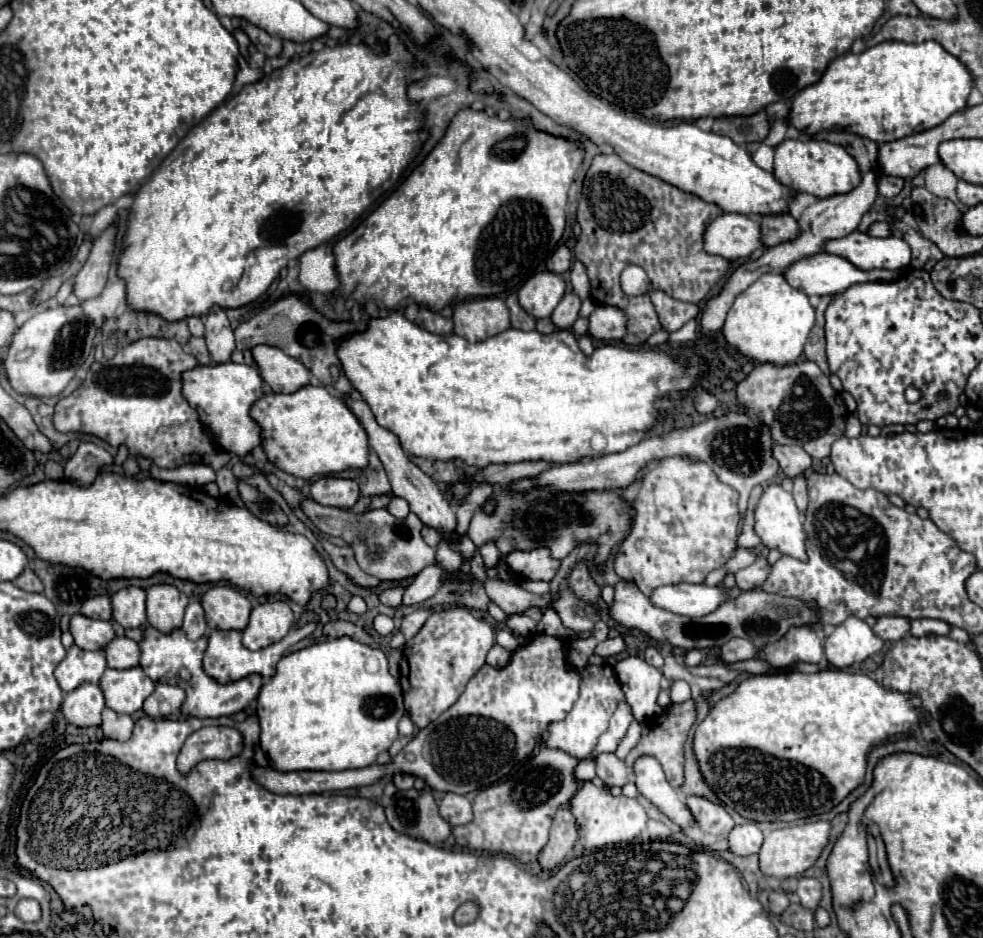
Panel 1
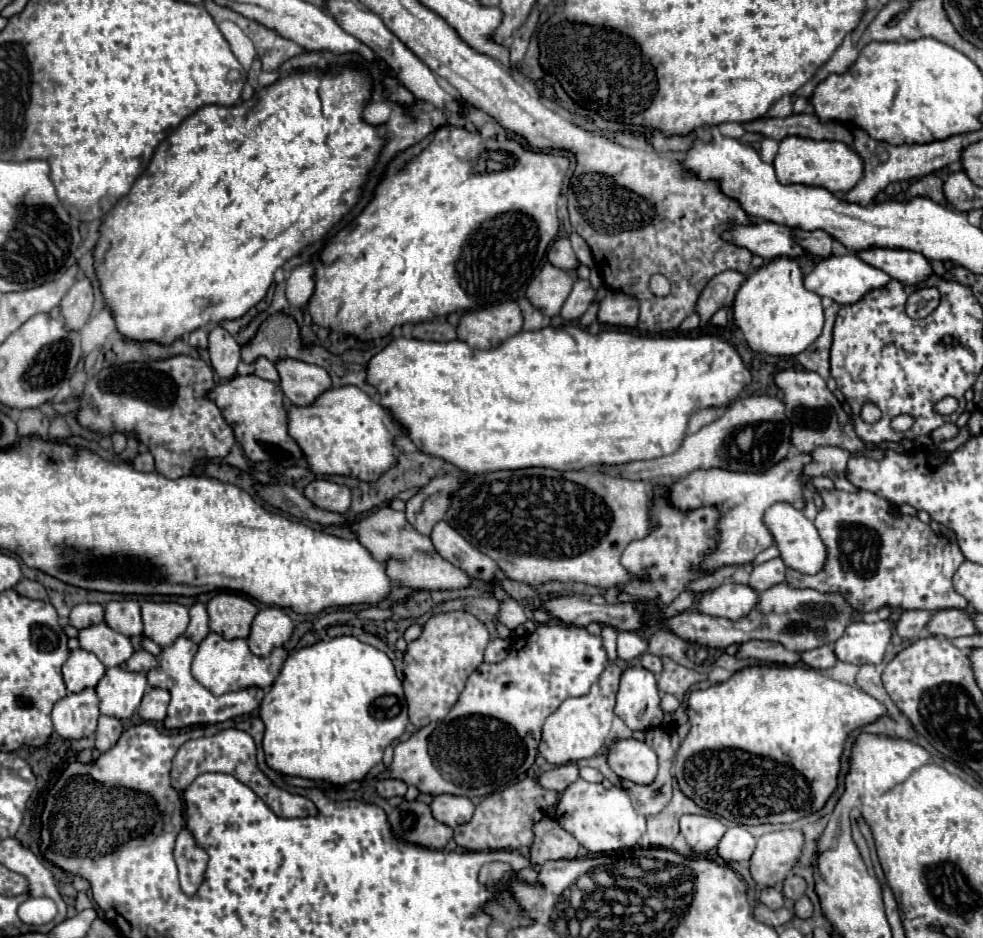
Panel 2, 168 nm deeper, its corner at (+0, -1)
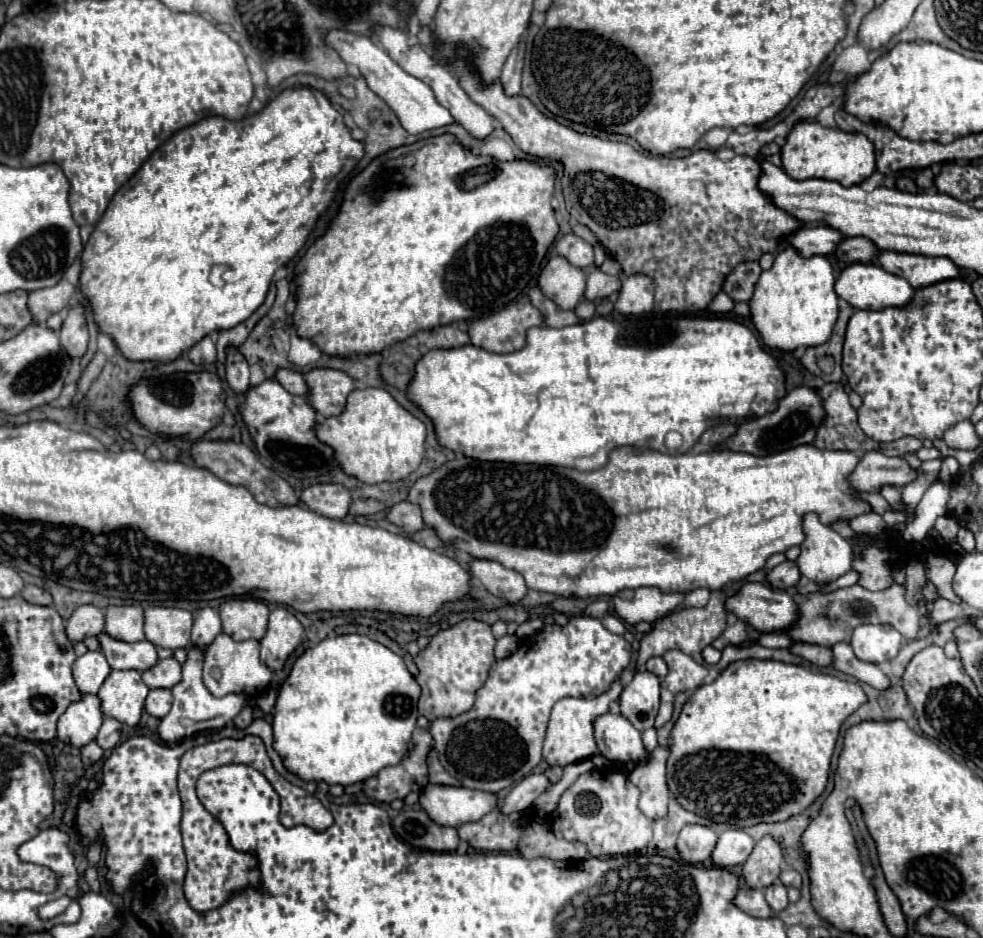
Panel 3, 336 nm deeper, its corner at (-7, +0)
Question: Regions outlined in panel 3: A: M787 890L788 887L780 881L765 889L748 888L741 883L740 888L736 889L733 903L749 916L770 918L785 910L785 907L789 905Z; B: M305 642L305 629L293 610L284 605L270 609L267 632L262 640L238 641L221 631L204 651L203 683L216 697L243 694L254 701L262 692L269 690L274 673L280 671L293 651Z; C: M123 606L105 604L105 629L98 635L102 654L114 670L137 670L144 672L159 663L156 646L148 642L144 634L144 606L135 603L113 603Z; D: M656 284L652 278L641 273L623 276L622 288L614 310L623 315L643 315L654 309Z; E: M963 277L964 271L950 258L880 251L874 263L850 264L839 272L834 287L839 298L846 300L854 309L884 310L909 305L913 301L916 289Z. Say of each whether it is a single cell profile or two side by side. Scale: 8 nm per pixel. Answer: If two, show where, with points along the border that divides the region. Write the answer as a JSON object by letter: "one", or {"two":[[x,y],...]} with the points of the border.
{"A":{"two":[[764,889],[764,899],[772,914]]},"B":{"two":[[260,641],[259,658],[274,672]]},"C":{"two":[[104,633],[115,639],[129,642],[145,639]]},"D":"one","E":{"two":[[875,262],[890,273],[903,277],[915,289]]}}

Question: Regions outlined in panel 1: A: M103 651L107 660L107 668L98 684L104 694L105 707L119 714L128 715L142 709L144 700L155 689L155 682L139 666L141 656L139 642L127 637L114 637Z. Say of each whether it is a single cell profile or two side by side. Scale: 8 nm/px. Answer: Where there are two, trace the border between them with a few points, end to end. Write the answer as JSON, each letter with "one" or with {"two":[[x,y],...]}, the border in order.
{"A":{"two":[[138,665],[121,669],[107,667]]}}

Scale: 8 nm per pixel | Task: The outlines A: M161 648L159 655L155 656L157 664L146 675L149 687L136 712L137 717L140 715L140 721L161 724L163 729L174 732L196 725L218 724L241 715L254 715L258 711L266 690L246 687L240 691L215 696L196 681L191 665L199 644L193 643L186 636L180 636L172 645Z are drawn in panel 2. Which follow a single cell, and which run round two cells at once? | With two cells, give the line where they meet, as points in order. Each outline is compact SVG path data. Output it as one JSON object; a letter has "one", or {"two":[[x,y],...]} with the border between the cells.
{"A":{"two":[[149,687],[162,687],[170,696],[166,716],[161,724]]}}

